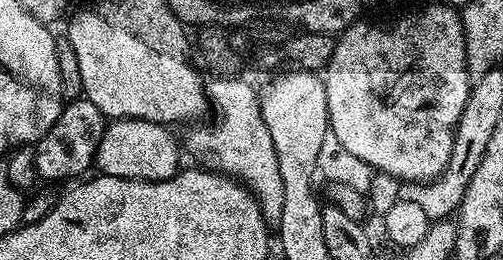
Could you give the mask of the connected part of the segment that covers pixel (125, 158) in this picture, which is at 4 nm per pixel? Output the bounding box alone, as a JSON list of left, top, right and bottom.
[94,119,180,183]

